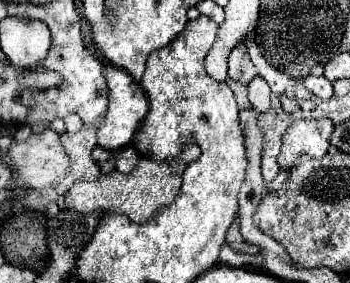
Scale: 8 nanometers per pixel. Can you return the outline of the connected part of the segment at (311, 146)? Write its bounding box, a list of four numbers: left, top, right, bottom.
[277,120,333,170]

